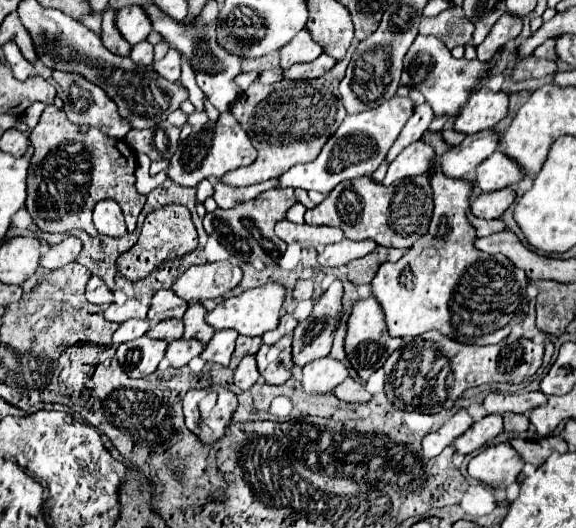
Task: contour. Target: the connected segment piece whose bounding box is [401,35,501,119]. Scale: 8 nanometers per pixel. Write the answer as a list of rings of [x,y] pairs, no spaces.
[[[417,35],[417,39],[413,41],[411,49],[405,55],[405,69],[403,69],[401,83],[407,85],[409,89],[421,91],[425,95],[427,103],[433,107],[437,117],[447,115],[449,119],[455,119],[457,113],[461,111],[461,107],[469,99],[469,89],[481,81],[481,77],[495,65],[499,55],[501,55],[501,51],[489,63],[481,63],[477,59],[473,59],[473,61],[455,59],[451,55],[451,51],[437,37]]]

